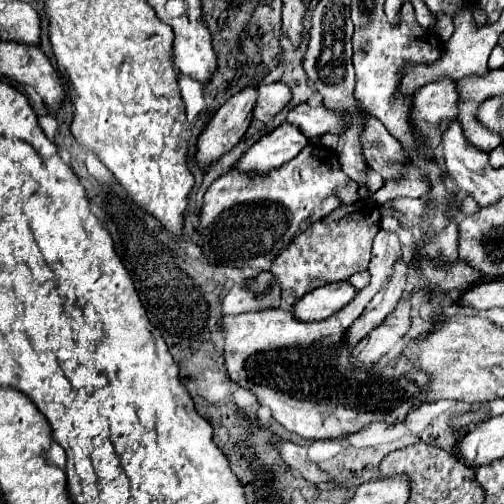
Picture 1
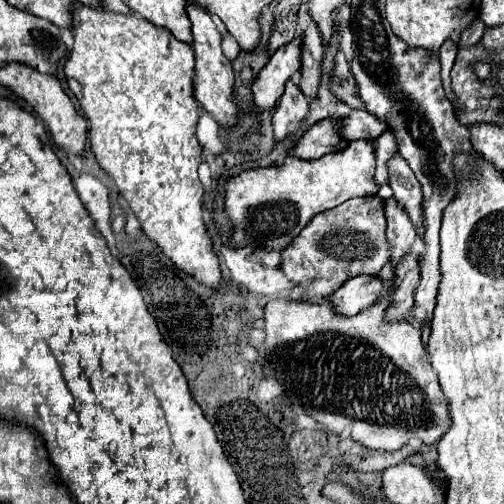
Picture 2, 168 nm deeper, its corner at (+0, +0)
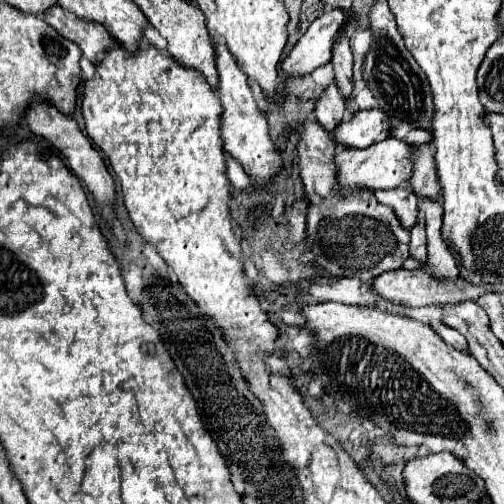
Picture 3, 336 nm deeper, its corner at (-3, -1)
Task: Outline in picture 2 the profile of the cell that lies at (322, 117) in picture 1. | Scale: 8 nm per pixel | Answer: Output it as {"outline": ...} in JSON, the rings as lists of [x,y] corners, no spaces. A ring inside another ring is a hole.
{"outline":[[[352,109],[350,115],[342,117],[344,121],[344,137],[348,141],[356,141],[356,139],[376,139],[380,137],[382,133],[390,131],[388,123],[378,119],[376,115],[368,113],[368,111],[358,111],[358,109]]]}

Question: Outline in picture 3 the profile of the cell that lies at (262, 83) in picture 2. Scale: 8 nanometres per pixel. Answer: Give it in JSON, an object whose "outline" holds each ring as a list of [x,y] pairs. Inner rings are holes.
{"outline":[[[331,10],[319,16],[281,62],[283,74],[287,78],[297,78],[311,74],[315,68],[327,64],[331,60],[333,38],[337,36],[343,20],[345,16],[341,10]]]}

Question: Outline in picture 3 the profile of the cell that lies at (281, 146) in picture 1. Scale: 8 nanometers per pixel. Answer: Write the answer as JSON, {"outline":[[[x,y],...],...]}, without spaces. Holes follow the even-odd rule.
{"outline":[[[377,108],[355,112],[349,122],[337,124],[331,138],[341,148],[367,148],[373,142],[389,138],[389,120]]]}

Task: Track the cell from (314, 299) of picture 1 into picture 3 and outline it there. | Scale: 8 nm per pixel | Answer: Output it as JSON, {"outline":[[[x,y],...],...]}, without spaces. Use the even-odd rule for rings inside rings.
{"outline":[[[395,270],[395,272],[383,272],[379,278],[373,280],[371,284],[371,292],[383,300],[389,300],[391,304],[401,304],[401,306],[433,306],[433,304],[457,304],[463,300],[477,300],[477,296],[481,292],[499,292],[503,290],[503,286],[489,286],[489,284],[481,284],[481,286],[473,286],[467,280],[459,278],[457,282],[443,282],[439,278],[433,278],[431,272],[427,270]]]}

